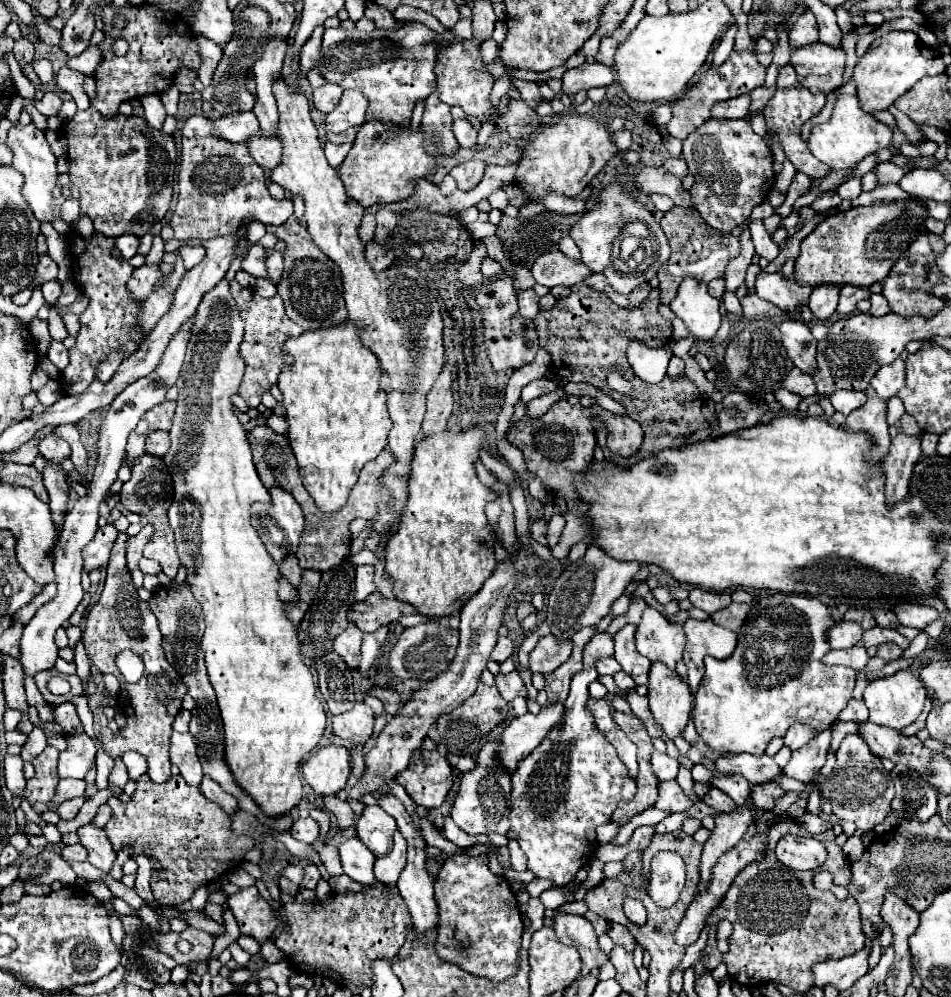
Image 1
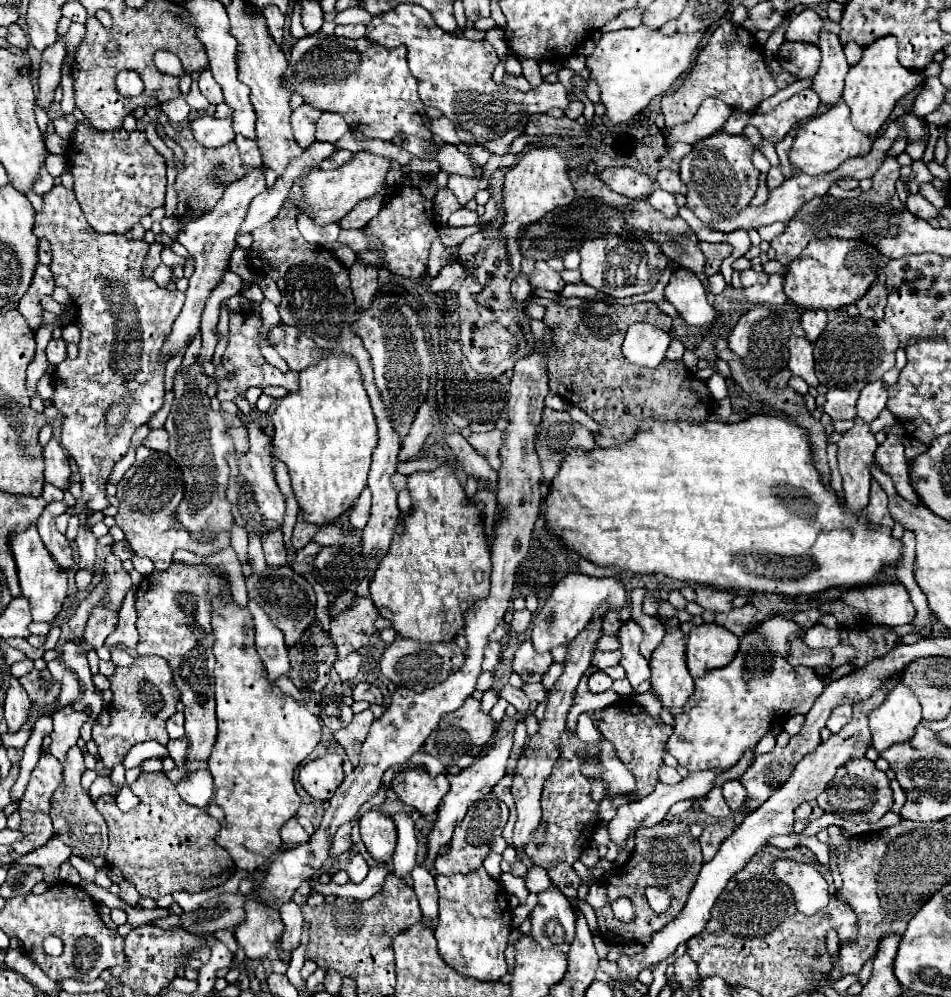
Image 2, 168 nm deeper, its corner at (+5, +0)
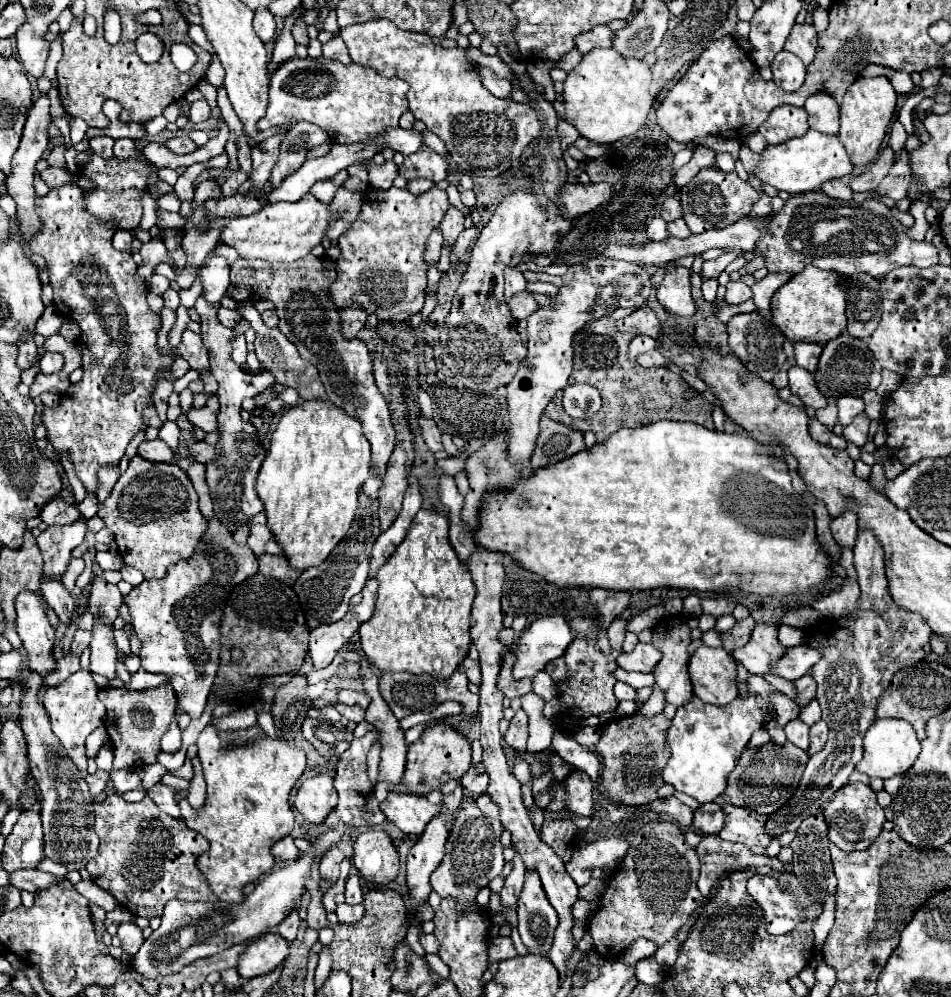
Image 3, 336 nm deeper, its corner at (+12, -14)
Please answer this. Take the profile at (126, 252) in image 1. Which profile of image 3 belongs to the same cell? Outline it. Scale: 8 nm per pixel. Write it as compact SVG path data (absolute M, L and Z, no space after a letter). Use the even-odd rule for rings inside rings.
M118 230L118 232L114 234L114 238L112 238L112 244L114 244L116 250L132 252L132 240L134 240L134 236L132 236L130 232L126 232L126 230Z

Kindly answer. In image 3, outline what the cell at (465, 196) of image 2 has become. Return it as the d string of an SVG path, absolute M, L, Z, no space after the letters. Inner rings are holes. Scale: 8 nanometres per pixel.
M450 206L444 220L440 222L440 228L444 234L444 244L454 244L458 234L464 230L464 214L456 206Z

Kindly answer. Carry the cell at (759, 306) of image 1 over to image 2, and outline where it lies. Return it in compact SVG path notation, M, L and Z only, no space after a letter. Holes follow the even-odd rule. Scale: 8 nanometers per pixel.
M785 272L771 274L767 284L755 284L751 288L745 288L745 298L751 304L765 304L765 306L781 306L787 302L787 296L783 292L783 280Z

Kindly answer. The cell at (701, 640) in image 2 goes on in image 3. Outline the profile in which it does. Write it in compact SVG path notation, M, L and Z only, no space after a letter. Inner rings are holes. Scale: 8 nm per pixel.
M700 646L690 656L688 674L694 694L702 698L702 702L724 706L738 696L736 662L724 648Z

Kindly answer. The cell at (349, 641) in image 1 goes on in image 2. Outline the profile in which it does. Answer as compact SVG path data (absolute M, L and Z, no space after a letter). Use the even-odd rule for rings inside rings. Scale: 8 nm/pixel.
M351 652L347 658L343 658L343 660L339 660L339 662L335 662L333 664L333 668L335 668L335 672L339 674L339 678L341 680L355 680L355 676L357 676L357 672L359 672L359 666L361 666L361 656L357 654L357 652Z

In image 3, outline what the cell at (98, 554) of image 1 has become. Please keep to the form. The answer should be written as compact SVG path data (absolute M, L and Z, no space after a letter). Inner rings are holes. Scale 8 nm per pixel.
M98 552L96 562L100 564L102 570L120 570L124 564L124 560L120 556L114 556L110 552Z

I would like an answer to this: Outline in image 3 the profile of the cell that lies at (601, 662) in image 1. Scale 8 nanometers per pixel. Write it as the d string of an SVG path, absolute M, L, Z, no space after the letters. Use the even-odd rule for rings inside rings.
M618 682L618 684L614 686L614 694L616 694L616 698L618 698L618 700L634 700L636 690L634 690L632 686L624 684L624 682Z

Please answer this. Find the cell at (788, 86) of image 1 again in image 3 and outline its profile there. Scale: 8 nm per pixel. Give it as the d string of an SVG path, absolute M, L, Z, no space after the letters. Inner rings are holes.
M780 106L772 110L768 120L758 128L758 132L766 138L768 144L782 144L790 138L804 136L808 132L808 114L804 108L796 106Z

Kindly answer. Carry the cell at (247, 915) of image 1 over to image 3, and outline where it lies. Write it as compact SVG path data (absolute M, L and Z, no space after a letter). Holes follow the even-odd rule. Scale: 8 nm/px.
M268 932L256 940L246 942L246 950L240 954L236 970L242 978L250 980L274 970L288 958L288 954L288 942L280 934Z

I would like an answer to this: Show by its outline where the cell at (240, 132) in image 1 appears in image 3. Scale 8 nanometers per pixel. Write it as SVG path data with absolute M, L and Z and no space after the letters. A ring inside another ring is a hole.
M174 136L174 138L166 140L166 146L168 146L174 154L190 154L190 152L194 152L194 150L198 148L190 138L184 138L184 136Z

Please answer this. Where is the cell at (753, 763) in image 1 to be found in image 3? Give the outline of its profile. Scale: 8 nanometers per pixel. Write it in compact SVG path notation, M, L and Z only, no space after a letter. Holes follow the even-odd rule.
M610 836L596 842L580 842L576 844L576 850L566 864L568 874L578 886L584 886L590 878L592 868L614 868L620 864L620 858L624 858L624 850L628 850L628 842L624 842L624 836Z

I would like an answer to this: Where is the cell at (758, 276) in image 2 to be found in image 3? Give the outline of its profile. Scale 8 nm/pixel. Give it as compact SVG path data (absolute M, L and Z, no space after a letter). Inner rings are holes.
M728 282L726 284L726 302L728 304L742 304L742 302L746 302L746 300L750 300L752 298L752 290L750 290L750 286L746 286L744 282Z

